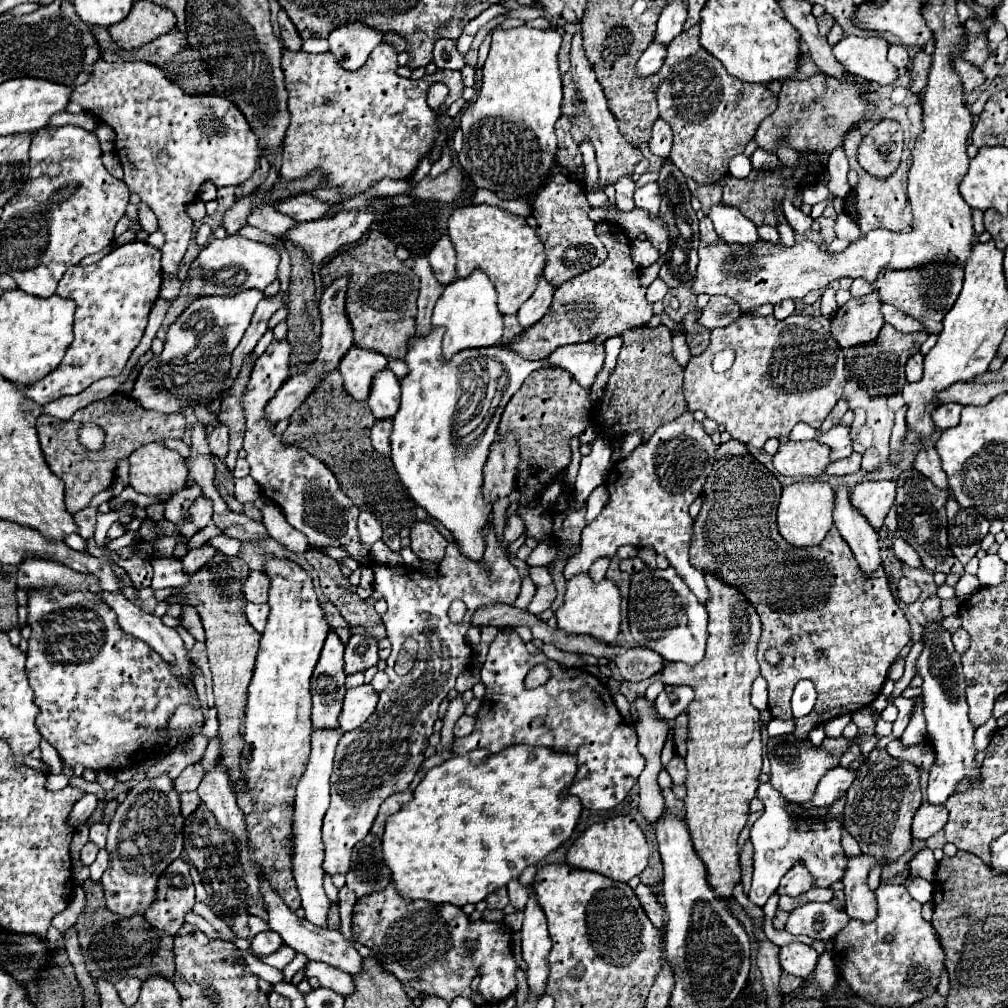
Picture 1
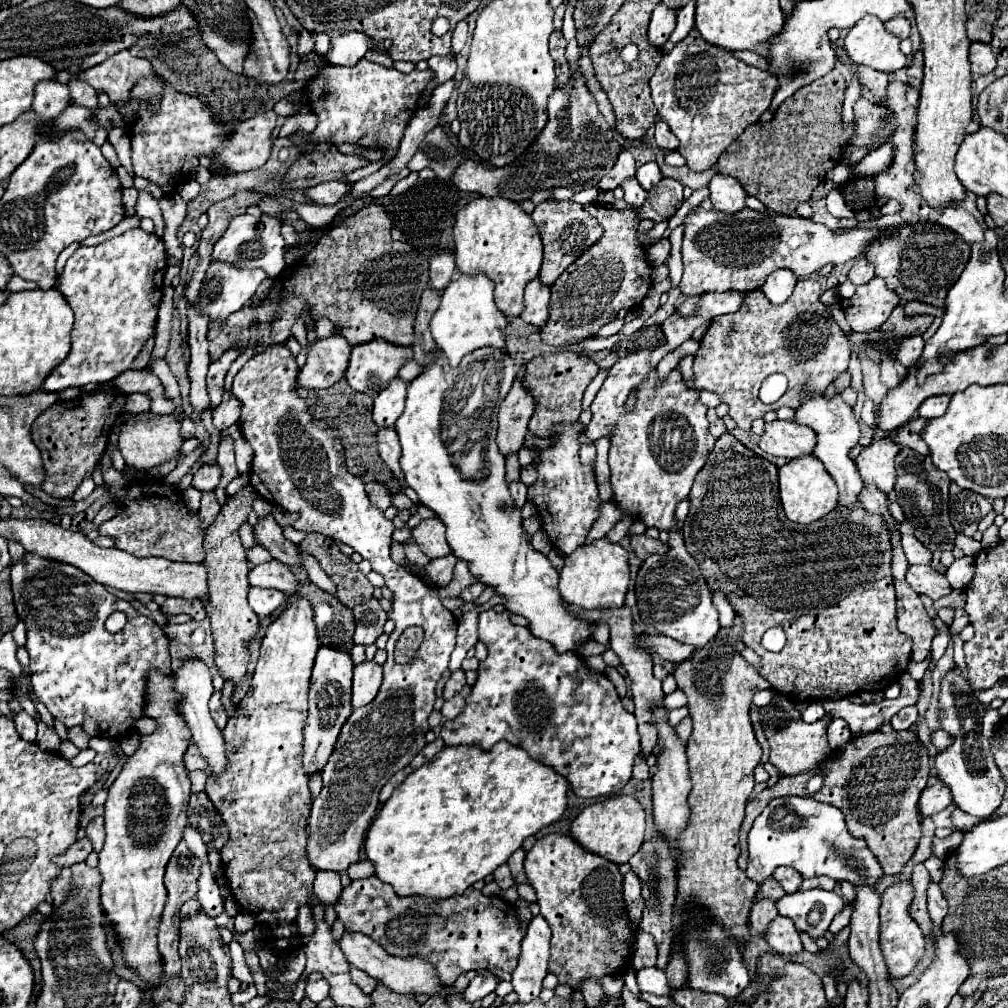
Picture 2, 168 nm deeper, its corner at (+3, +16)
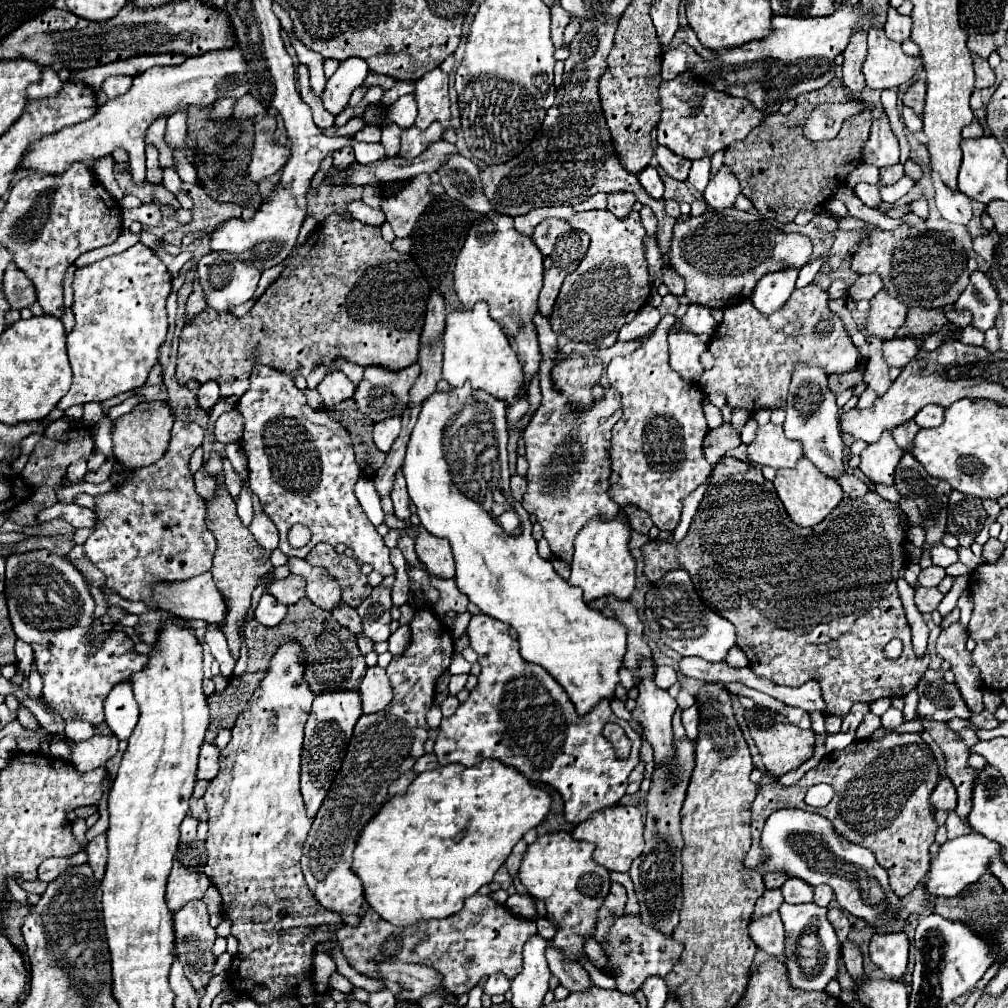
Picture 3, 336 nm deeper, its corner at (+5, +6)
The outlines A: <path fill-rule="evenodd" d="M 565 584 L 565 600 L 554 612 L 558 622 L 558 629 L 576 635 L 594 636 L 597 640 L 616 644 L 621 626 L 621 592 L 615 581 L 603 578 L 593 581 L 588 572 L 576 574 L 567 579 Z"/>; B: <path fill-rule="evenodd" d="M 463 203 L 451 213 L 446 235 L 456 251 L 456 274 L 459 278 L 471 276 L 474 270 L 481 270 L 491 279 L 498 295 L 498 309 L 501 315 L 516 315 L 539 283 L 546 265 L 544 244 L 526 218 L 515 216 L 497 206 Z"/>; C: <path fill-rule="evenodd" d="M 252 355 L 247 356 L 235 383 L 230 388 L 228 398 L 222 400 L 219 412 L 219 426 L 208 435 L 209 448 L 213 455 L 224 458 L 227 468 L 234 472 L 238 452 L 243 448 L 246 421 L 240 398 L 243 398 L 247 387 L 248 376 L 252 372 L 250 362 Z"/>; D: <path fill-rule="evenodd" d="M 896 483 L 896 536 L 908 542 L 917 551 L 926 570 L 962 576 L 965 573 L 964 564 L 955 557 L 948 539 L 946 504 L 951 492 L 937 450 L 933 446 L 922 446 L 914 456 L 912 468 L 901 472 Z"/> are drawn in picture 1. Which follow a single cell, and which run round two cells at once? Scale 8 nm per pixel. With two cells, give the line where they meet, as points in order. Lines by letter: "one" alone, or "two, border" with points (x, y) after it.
A: one
B: one
C: two, border (221, 424), (224, 423), (227, 426), (229, 433), (227, 451), (224, 457)
D: two, border (912, 467), (928, 477), (938, 487), (947, 489)

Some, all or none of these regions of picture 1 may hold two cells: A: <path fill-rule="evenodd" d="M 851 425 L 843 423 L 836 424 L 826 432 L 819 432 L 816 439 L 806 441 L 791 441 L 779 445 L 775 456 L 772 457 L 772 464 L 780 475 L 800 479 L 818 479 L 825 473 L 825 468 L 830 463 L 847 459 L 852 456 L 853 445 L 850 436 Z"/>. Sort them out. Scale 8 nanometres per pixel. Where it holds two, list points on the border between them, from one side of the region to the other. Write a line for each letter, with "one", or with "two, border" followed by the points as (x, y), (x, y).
A: two, border (815, 439), (823, 443), (830, 450), (830, 462)

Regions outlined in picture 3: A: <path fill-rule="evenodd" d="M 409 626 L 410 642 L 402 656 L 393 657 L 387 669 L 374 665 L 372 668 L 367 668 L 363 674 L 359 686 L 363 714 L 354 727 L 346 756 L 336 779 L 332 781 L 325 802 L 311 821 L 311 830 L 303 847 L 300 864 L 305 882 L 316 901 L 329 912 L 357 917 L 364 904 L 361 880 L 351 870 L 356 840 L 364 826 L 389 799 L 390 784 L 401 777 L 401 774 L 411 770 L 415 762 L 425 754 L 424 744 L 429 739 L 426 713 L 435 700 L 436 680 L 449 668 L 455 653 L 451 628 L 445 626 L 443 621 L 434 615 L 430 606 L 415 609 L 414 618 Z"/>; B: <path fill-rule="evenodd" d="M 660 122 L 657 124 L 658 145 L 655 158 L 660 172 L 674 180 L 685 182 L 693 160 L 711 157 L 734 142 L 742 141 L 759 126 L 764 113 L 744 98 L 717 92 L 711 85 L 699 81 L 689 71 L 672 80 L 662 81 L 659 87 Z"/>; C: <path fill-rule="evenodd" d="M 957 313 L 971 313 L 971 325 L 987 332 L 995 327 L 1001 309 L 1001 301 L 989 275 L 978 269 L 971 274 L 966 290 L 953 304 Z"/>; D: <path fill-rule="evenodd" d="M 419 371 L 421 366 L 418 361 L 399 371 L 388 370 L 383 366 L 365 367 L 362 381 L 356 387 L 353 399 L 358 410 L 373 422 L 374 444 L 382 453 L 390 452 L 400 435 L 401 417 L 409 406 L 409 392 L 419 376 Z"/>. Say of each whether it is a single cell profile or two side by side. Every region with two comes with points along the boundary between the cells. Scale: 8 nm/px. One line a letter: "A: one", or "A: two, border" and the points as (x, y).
A: two, border (387, 669), (386, 675), (392, 687), (393, 697), (383, 709), (372, 713), (363, 713)
B: two, border (658, 145), (664, 145), (691, 161)
C: one
D: two, border (400, 417), (386, 417), (373, 423)

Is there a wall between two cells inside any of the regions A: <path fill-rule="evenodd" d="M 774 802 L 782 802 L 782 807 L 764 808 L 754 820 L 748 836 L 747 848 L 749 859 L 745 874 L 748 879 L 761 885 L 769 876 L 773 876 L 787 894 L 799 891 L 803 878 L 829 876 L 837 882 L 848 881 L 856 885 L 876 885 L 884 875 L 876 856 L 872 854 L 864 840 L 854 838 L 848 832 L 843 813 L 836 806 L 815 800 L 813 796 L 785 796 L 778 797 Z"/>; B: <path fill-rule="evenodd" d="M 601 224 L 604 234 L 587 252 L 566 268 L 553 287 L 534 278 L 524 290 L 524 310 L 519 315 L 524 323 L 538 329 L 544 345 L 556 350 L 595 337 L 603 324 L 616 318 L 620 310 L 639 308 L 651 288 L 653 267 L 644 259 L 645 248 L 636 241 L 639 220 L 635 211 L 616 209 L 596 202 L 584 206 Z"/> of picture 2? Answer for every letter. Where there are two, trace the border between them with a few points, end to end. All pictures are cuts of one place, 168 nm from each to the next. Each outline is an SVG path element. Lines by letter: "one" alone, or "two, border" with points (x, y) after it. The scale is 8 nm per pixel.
A: two, border (773, 875), (772, 873), (777, 867), (787, 865), (792, 866), (803, 877)
B: two, border (551, 287), (547, 317), (538, 329)

